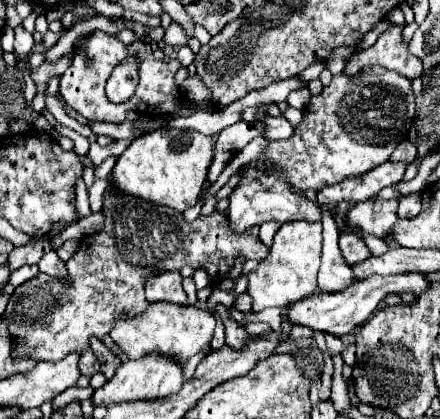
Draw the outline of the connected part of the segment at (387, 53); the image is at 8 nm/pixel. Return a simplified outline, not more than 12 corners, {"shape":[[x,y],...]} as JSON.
{"shape":[[392,25],[378,41],[354,53],[344,67],[358,75],[372,63],[408,79],[422,75],[422,63]]}

